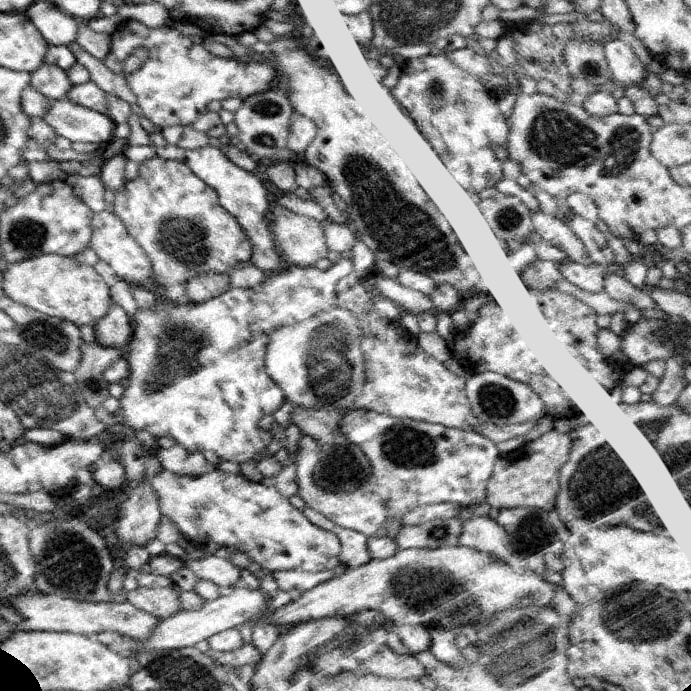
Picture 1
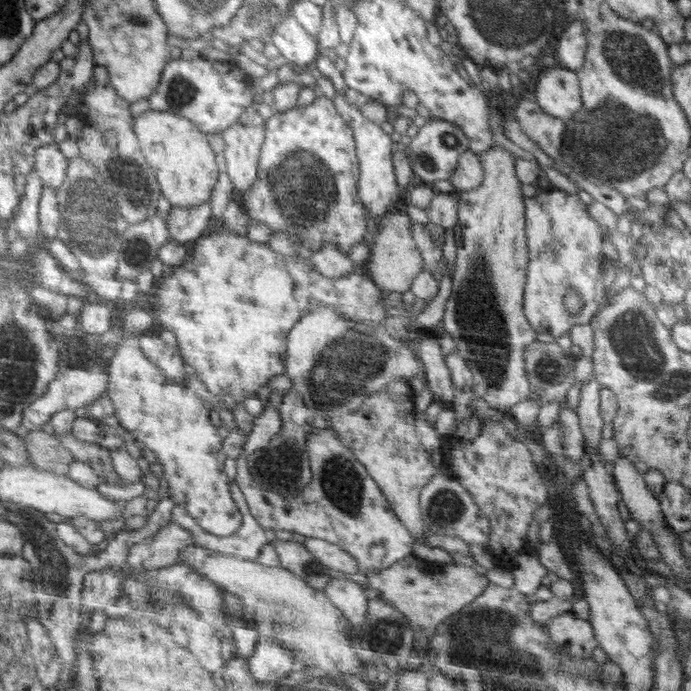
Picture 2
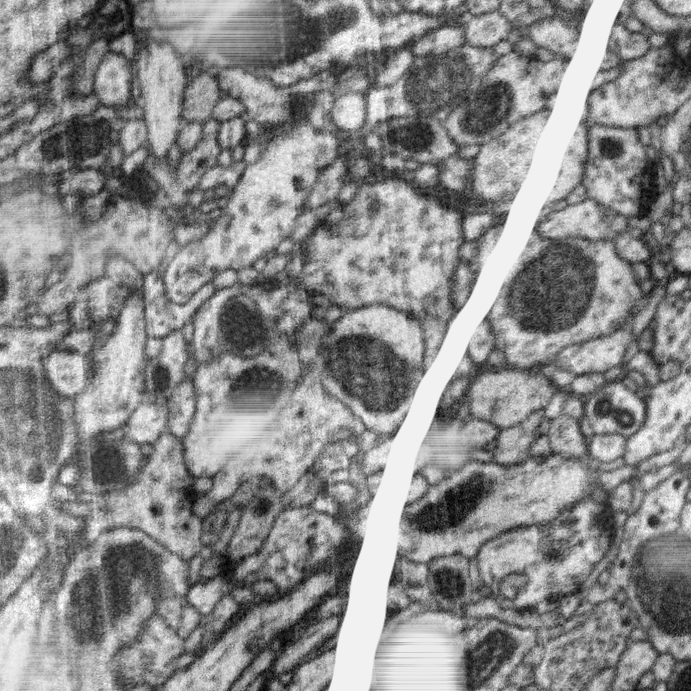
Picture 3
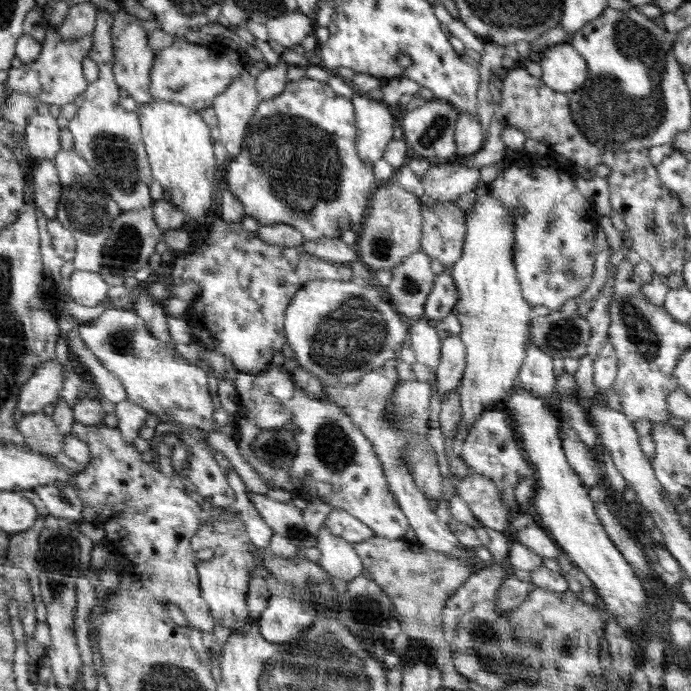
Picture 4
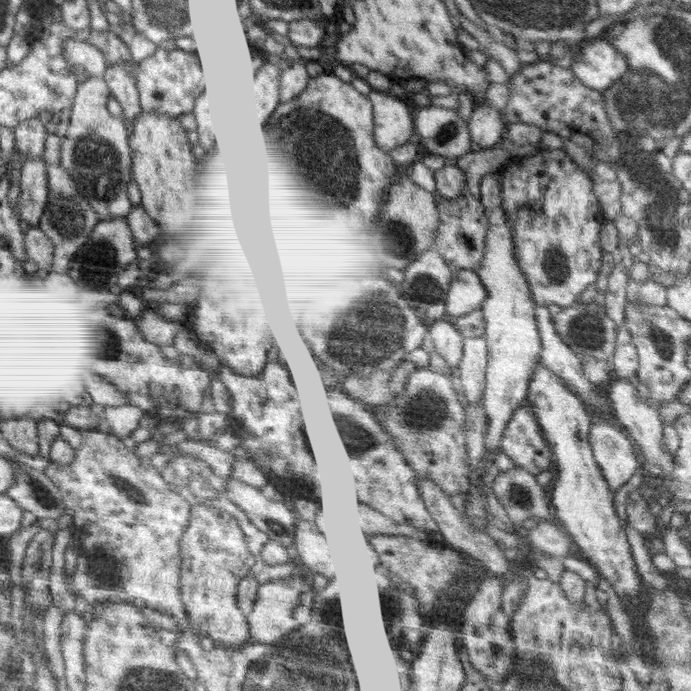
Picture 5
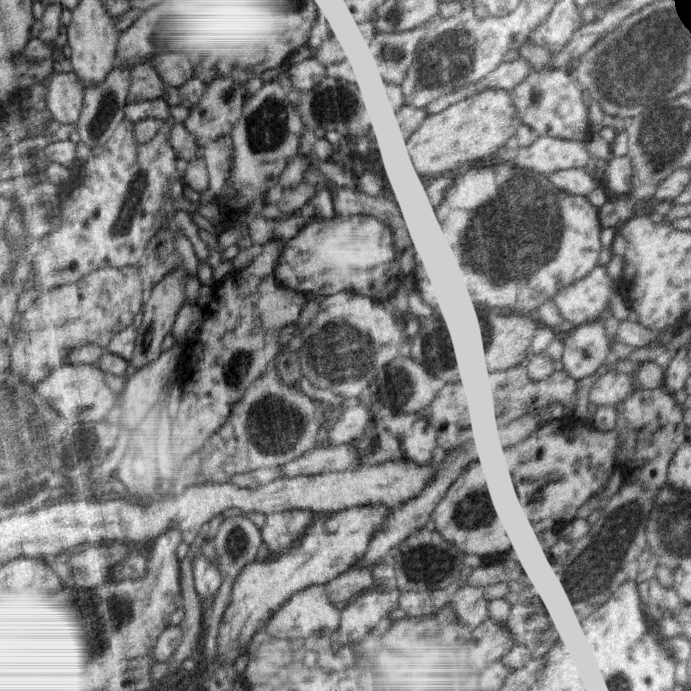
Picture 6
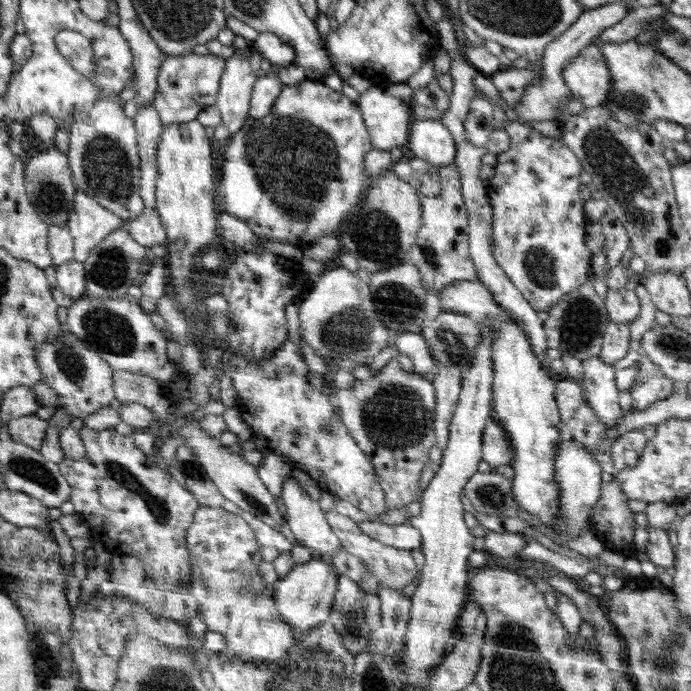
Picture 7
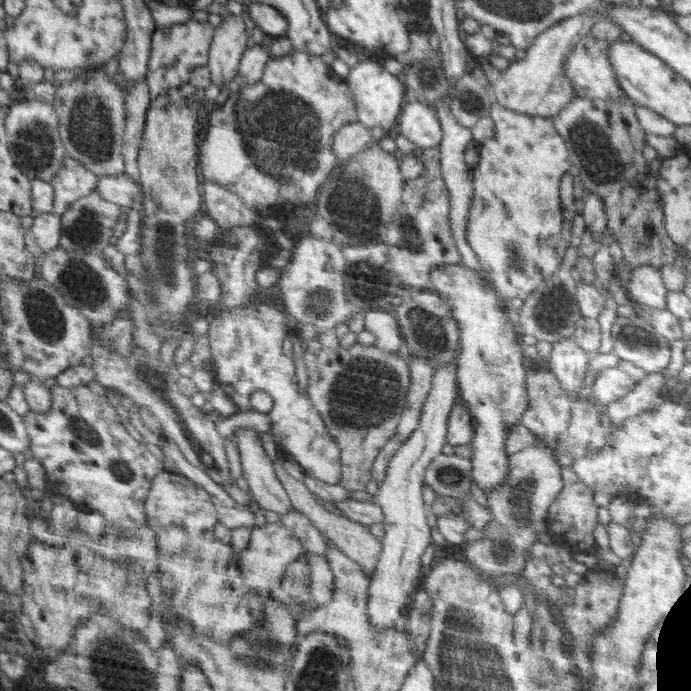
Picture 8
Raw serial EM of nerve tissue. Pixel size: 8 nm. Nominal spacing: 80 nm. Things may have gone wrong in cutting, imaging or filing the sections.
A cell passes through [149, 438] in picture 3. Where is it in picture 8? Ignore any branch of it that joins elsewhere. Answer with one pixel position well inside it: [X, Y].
[268, 494]

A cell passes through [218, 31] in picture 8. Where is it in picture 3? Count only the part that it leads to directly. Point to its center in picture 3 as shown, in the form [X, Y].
[587, 220]

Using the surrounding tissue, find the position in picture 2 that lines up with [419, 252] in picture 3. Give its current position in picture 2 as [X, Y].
[246, 285]

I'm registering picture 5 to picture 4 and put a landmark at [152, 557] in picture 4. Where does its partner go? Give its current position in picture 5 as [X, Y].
[135, 561]

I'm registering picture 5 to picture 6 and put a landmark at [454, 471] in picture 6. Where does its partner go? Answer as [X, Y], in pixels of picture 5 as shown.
[513, 271]

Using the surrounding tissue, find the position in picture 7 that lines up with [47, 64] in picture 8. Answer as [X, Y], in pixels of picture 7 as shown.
[56, 111]

